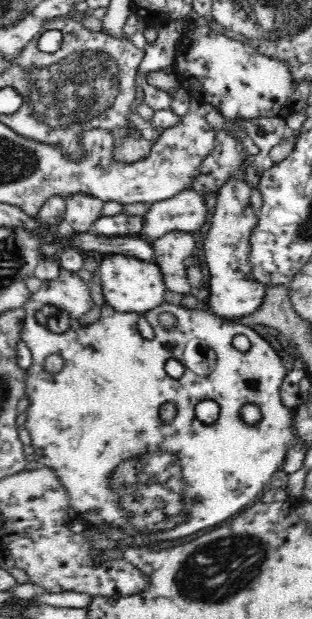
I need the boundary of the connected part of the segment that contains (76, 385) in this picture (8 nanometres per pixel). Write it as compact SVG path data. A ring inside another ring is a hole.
M61 268L56 278L45 281L23 304L22 309L27 315L20 332L20 339L32 353L32 364L25 370L25 397L29 402L25 428L32 440L34 459L39 465L54 470L60 478L67 490L71 511L87 526L83 534L92 541L92 558L112 547L184 538L236 516L269 487L270 477L281 470L286 447L293 441L291 420L294 416L291 412L294 408L284 407L279 394L282 379L288 371L282 367L277 353L250 325L233 324L210 309L186 309L164 301L140 314L116 311L106 302L101 306L100 316L86 324L82 320L92 306L87 283L76 273ZM44 304L55 304L70 313L72 327L66 333L52 334L45 326L36 323L33 311ZM162 312L174 315L174 328L167 330L159 324L157 319ZM140 316L154 329L152 340L146 340L138 331ZM238 335L246 336L250 341L246 352L236 350L232 344ZM54 355L62 357L64 363L58 372L50 372L45 366L46 358ZM169 359L184 364L182 377L176 379L168 375L164 366ZM200 400L216 400L220 404L220 418L216 424L206 426L194 418L192 408ZM162 402L174 402L178 407L178 416L170 424L163 425L158 418L158 406ZM248 402L258 404L262 413L261 421L254 426L246 425L238 415L240 408ZM192 496L200 496L196 508L186 506ZM102 523L124 528L128 538L112 541L105 534L95 532L96 526Z

